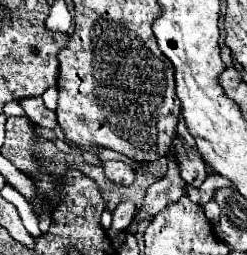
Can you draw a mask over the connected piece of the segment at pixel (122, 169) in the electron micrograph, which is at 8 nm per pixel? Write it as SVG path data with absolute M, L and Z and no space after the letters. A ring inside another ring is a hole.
M118 160L104 162L104 174L106 174L106 178L110 178L116 184L128 186L134 182L134 170L126 162L118 162Z

